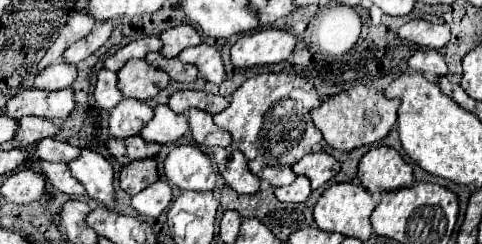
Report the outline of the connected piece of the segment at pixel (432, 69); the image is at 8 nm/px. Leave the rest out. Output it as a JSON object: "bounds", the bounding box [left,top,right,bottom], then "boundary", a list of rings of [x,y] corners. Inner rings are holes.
{"bounds":[408,49,448,77],"boundary":[[[428,49],[428,51],[416,51],[410,61],[408,61],[410,69],[418,71],[418,73],[428,73],[428,75],[436,75],[436,77],[442,77],[448,73],[448,67],[442,59],[442,55],[434,49]]]}

